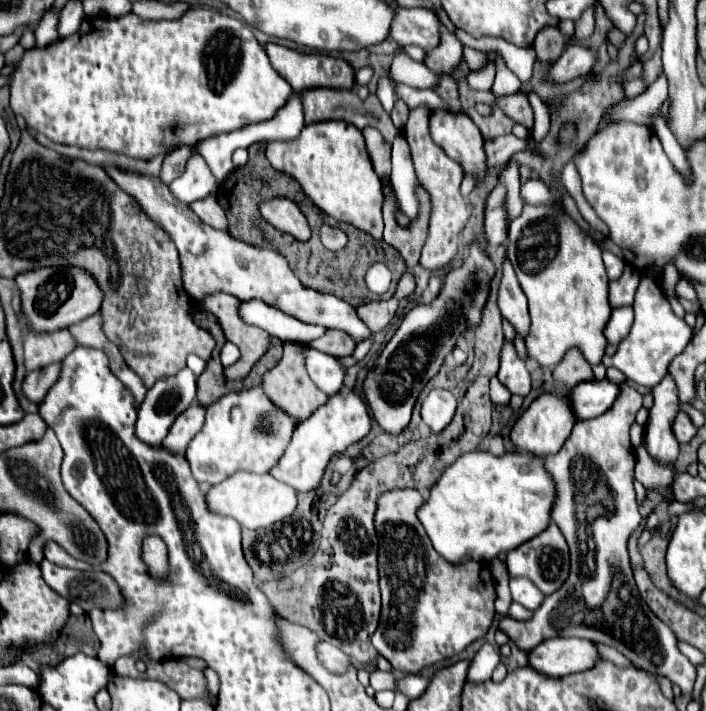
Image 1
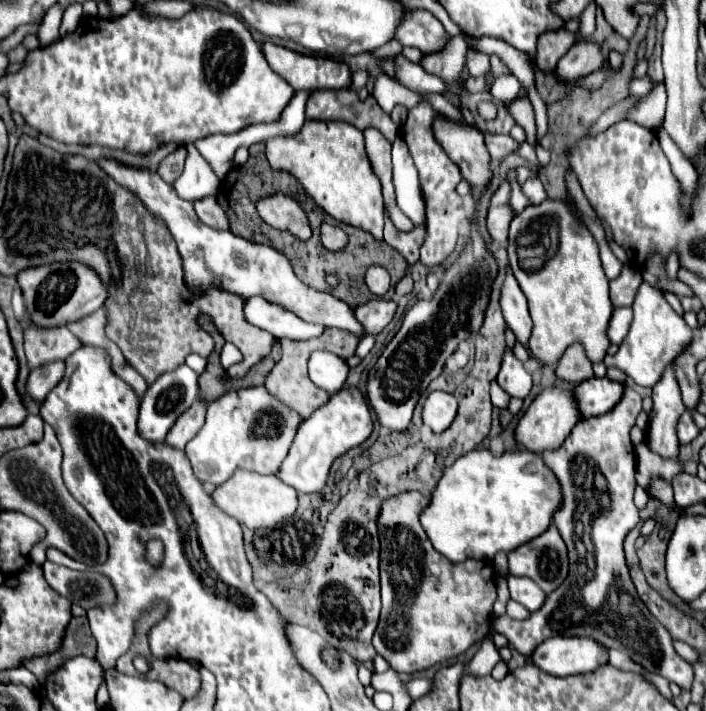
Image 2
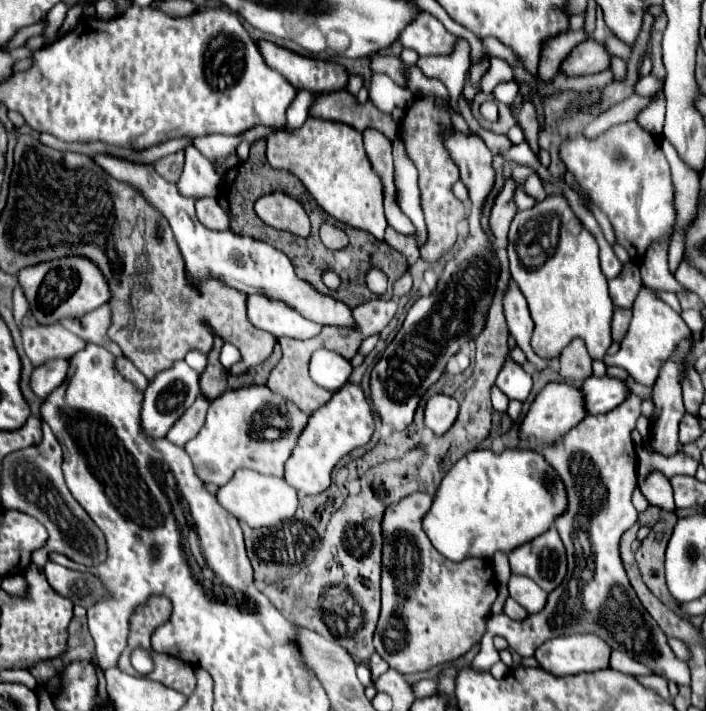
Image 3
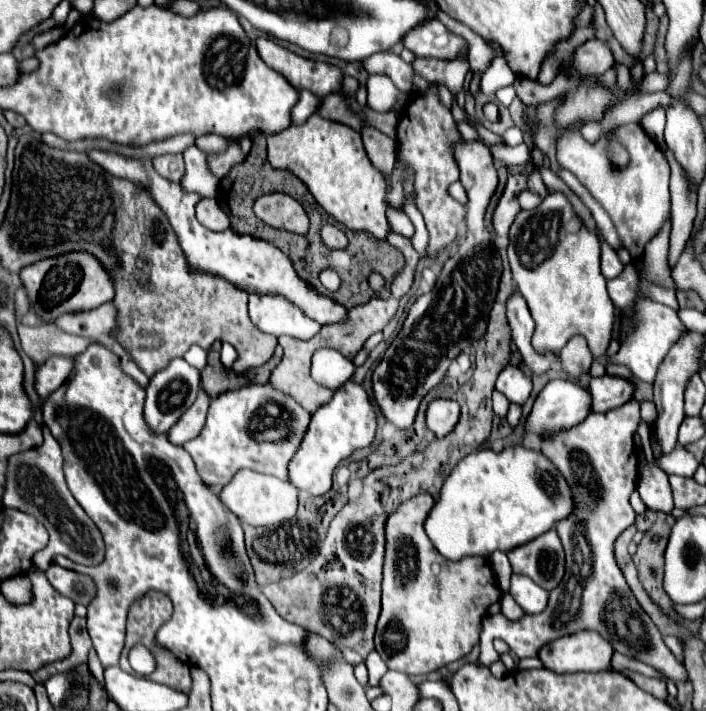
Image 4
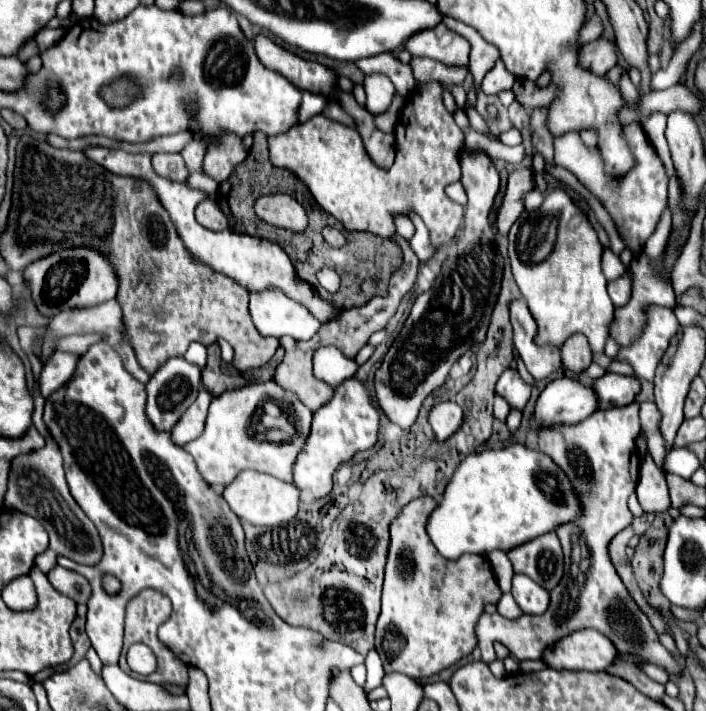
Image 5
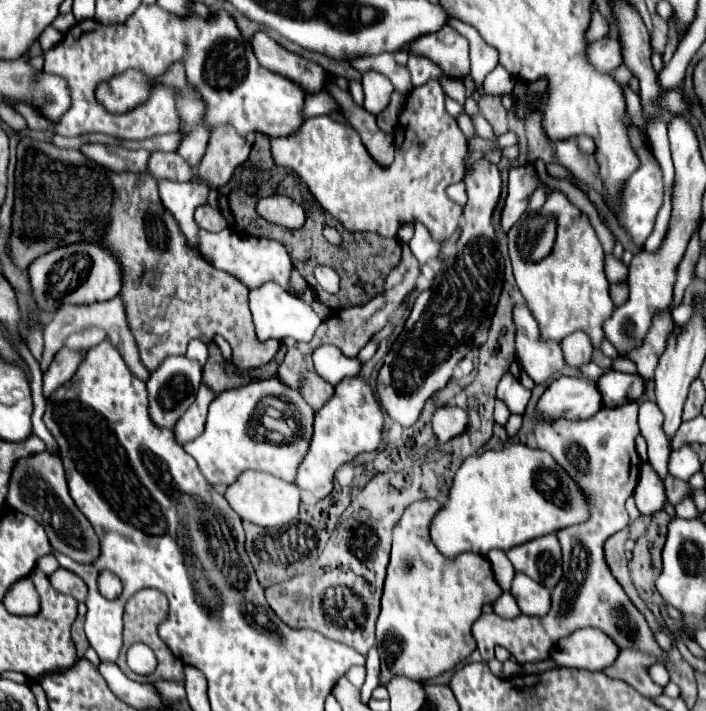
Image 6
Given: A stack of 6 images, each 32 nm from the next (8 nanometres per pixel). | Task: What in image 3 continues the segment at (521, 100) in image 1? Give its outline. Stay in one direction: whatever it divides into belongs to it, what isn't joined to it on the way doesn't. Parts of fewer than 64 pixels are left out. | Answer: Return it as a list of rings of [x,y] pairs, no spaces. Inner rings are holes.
[[[522,100],[522,104],[514,108],[514,116],[516,116],[520,128],[526,134],[526,142],[530,144],[531,149],[537,156],[540,150],[538,146],[538,122],[536,122],[536,110],[534,110],[532,102]]]

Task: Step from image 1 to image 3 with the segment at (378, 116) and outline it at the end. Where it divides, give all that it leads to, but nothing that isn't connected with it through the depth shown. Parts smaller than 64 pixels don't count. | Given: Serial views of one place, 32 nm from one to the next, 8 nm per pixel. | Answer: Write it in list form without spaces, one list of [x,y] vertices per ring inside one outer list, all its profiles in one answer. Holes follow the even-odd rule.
[[[348,90],[314,94],[310,116],[344,122],[352,128],[376,128],[388,140],[396,140],[398,136],[398,124],[392,120],[390,114],[380,112],[370,100],[366,104],[360,104]]]

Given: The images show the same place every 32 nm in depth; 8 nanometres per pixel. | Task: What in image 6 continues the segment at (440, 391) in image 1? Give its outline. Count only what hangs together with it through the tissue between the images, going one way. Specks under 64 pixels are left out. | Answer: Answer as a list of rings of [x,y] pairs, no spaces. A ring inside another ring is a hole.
[[[438,406],[432,414],[432,428],[440,444],[458,436],[468,424],[468,416],[458,406]]]

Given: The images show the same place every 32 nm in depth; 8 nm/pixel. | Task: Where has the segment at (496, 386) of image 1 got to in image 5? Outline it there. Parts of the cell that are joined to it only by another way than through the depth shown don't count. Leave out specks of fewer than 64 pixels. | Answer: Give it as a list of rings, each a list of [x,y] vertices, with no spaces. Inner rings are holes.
[[[496,394],[496,396],[494,396],[494,416],[496,416],[498,420],[506,420],[508,412],[510,412],[508,402],[506,402],[500,394]]]

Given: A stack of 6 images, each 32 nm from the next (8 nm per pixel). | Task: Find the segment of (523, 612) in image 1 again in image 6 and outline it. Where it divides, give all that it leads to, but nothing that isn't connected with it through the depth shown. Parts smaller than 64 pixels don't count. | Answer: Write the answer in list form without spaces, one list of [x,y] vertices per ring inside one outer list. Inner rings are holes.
[[[504,592],[504,594],[496,600],[494,612],[496,612],[498,616],[502,616],[502,618],[516,618],[516,616],[522,614],[520,608],[518,608],[518,604],[516,604],[516,600],[512,598],[510,592]]]

